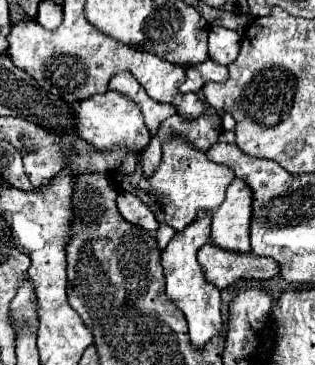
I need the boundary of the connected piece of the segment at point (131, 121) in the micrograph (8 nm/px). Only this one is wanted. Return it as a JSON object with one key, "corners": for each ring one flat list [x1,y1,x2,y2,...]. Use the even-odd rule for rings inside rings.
{"corners":[[109,90,99,96,85,98,77,104,73,104,71,108,73,108,73,116,75,116,77,134,83,140,87,140,89,144,97,146,99,150,111,148,113,144,127,144,131,148,131,154,127,154,123,166,119,168,123,174,131,174,135,170,137,156,149,144,149,138,145,138,145,122,141,118,141,110,137,110,137,104,129,102,127,98,121,98,121,94,117,94,113,90]]}

